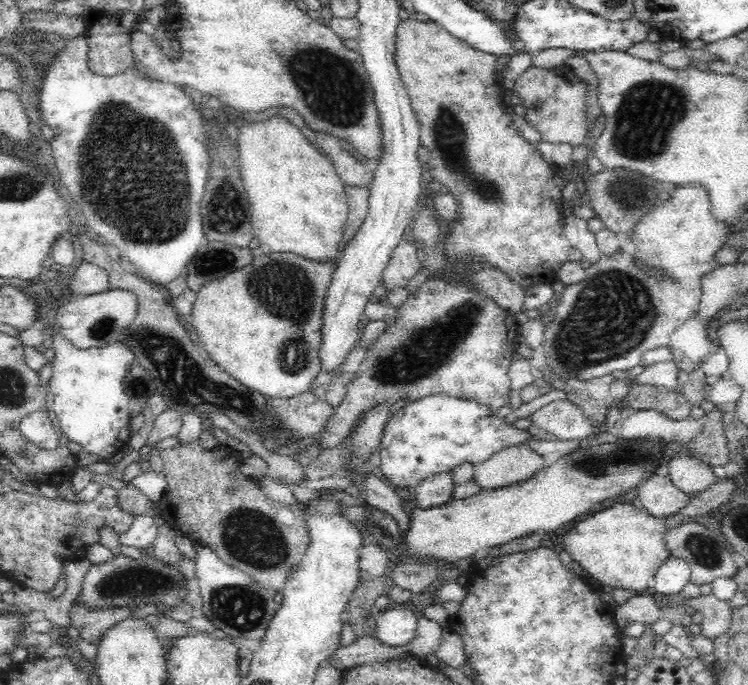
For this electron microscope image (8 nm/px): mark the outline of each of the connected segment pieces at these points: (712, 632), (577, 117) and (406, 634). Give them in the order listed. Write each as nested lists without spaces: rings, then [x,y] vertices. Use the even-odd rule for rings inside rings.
[[[710,594],[688,600],[688,604],[702,612],[703,620],[700,624],[699,636],[714,642],[716,638],[724,636],[724,633],[730,628],[732,608],[726,601],[718,600]]]
[[[530,66],[518,76],[514,89],[518,90],[528,124],[540,132],[540,140],[572,146],[583,142],[586,136],[586,84],[572,72],[566,72],[566,66],[556,69]]]
[[[392,608],[374,619],[378,624],[376,638],[383,644],[402,646],[415,638],[417,616],[410,608]]]

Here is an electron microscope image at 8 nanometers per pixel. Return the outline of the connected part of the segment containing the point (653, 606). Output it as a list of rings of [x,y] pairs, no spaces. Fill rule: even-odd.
[[[634,593],[623,605],[614,605],[615,627],[621,636],[624,636],[624,624],[628,620],[642,622],[647,627],[656,620],[664,618],[664,613],[660,604],[655,601],[654,596],[644,596]]]

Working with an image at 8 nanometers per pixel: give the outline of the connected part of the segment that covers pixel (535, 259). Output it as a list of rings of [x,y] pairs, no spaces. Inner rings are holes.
[[[414,19],[400,20],[396,26],[395,38],[395,63],[399,70],[399,75],[405,90],[409,94],[411,105],[420,123],[420,142],[421,146],[425,146],[431,153],[430,161],[427,162],[426,168],[430,171],[434,182],[446,186],[448,192],[454,195],[459,206],[460,221],[451,226],[451,234],[448,234],[444,240],[444,251],[451,260],[462,260],[462,256],[472,258],[473,262],[481,260],[481,262],[492,264],[493,268],[497,268],[500,272],[505,272],[513,282],[518,283],[522,288],[528,288],[532,284],[551,283],[557,278],[556,270],[568,261],[581,262],[582,253],[572,246],[572,243],[566,238],[563,229],[562,211],[565,207],[565,201],[562,197],[562,188],[564,188],[564,170],[560,168],[552,168],[551,164],[540,157],[540,154],[535,150],[534,144],[530,143],[522,135],[514,123],[510,115],[506,112],[504,104],[499,100],[499,94],[503,90],[503,79],[500,75],[500,70],[496,66],[496,57],[492,53],[485,53],[466,43],[464,40],[452,36],[443,26],[434,23],[433,21],[420,22]]]

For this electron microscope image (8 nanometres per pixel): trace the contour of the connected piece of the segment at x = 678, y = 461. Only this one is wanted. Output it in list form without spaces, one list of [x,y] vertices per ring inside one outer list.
[[[676,455],[666,464],[668,478],[686,495],[690,496],[706,491],[714,482],[714,472],[699,457]]]

